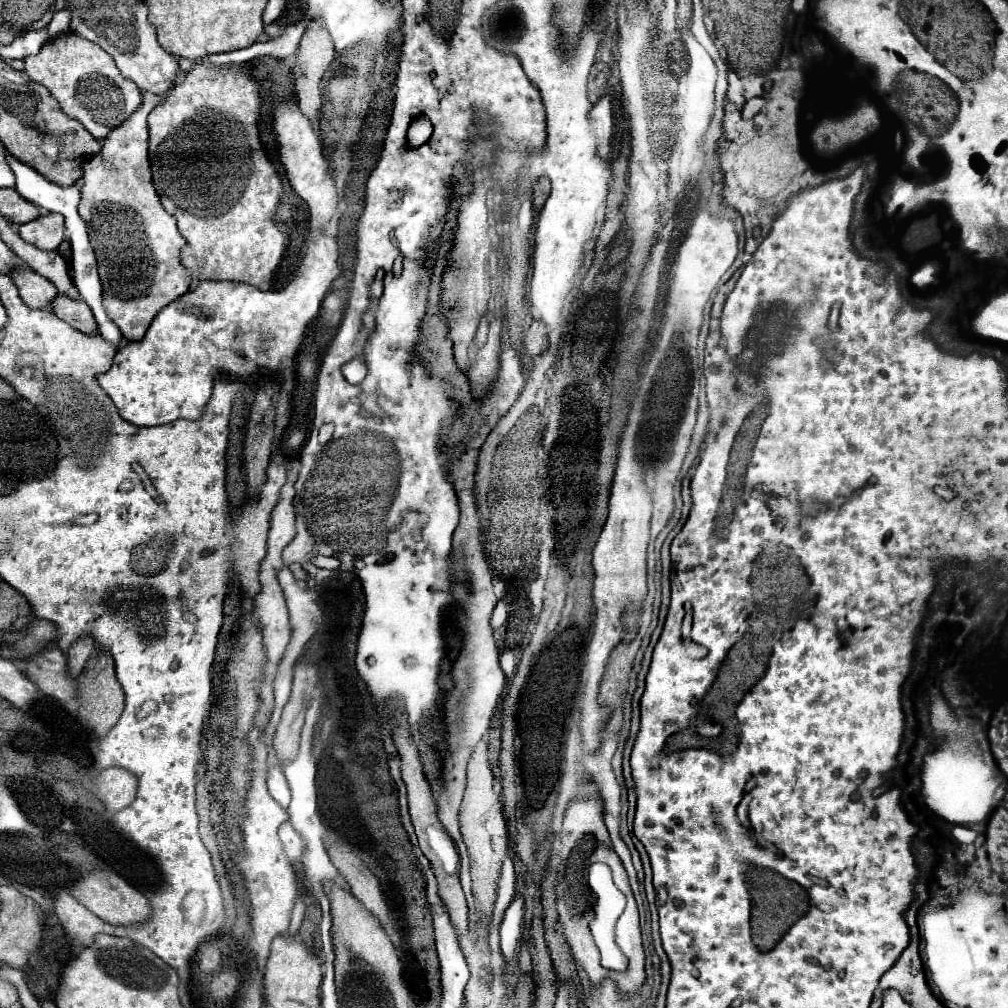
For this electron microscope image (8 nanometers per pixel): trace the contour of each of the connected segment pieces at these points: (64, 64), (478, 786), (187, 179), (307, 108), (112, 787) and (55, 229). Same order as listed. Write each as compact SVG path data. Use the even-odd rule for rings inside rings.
M69 33L57 41L45 43L41 53L25 59L25 73L49 89L49 93L59 101L65 115L81 121L85 129L103 141L115 127L123 125L139 107L141 91L133 87L133 81L125 79L109 53L105 53L97 43L81 39Z
M483 737L477 743L467 765L467 791L461 805L461 835L471 855L471 875L473 875L473 893L477 899L477 909L483 913L489 913L493 909L497 879L501 873L501 861L507 855L507 825L505 821L501 821L499 809L495 809L499 797L493 787L495 787L495 775L489 763L489 743L487 737Z
M197 63L189 73L185 73L185 77L179 83L175 83L175 87L165 95L163 101L165 103L157 105L147 117L147 123L149 123L149 161L151 161L153 185L157 189L157 195L161 197L161 203L163 203L165 211L171 213L177 219L179 233L187 239L187 247L181 255L181 263L191 275L191 289L197 287L197 283L201 283L205 279L213 279L213 281L249 283L257 289L267 291L271 287L271 275L273 275L275 267L279 265L279 261L283 257L283 251L285 251L285 233L279 231L279 227L273 221L273 215L275 215L277 205L279 205L279 197L283 193L283 183L281 183L281 191L279 191L279 175L277 175L273 163L267 159L267 155L263 155L263 147L261 147L261 141L259 141L259 129L257 129L259 111L261 111L259 81L249 71L245 71L243 65L209 67L205 63Z
M313 19L299 43L299 51L297 51L297 63L293 67L295 73L295 91L297 91L297 105L301 109L301 113L311 121L319 121L321 119L321 107L323 107L323 83L325 83L325 75L331 67L331 63L335 61L335 49L331 43L329 33L325 31L323 23L319 19Z
M121 767L105 769L95 779L95 785L97 785L97 795L101 797L105 809L111 813L127 807L137 793L137 777Z
M47 213L41 215L41 219L21 225L19 235L23 241L43 251L55 251L63 241L63 229L65 229L63 217L59 213Z

